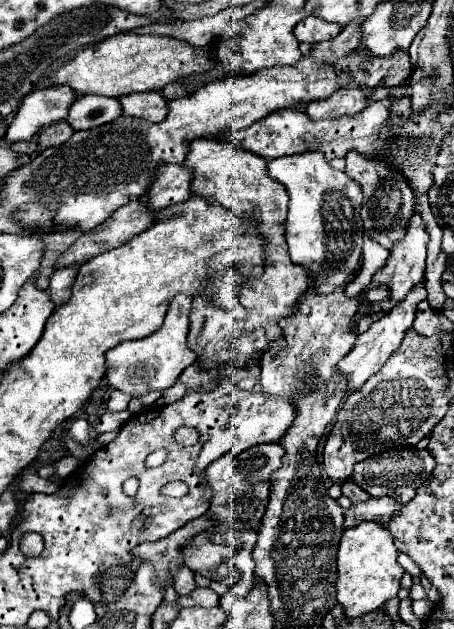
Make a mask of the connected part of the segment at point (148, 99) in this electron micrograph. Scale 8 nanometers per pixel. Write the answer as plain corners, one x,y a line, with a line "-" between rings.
135,92
133,96
121,96
119,102
125,116
151,122
163,122
167,118
167,100
161,92

